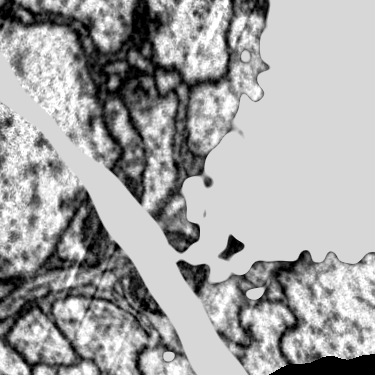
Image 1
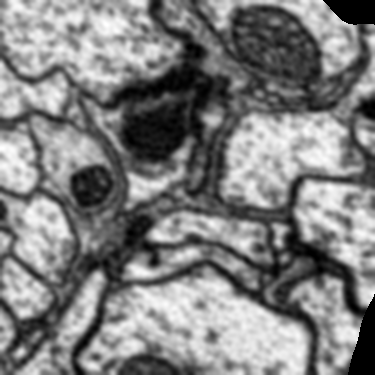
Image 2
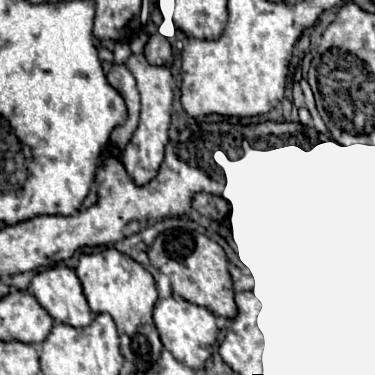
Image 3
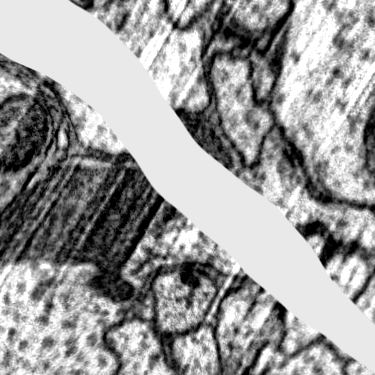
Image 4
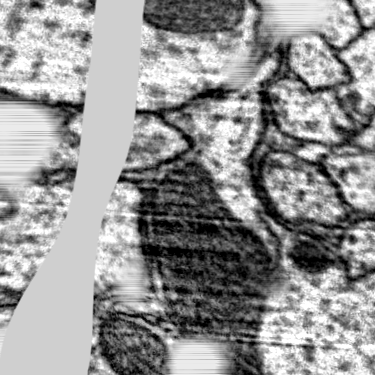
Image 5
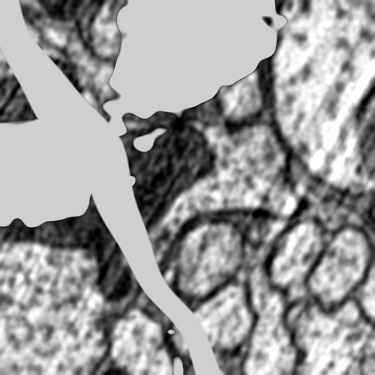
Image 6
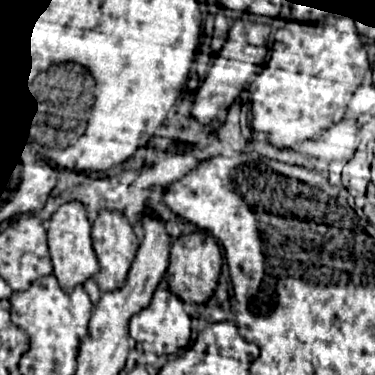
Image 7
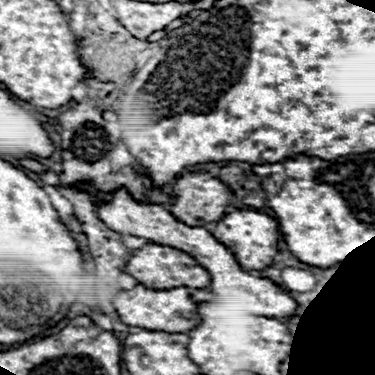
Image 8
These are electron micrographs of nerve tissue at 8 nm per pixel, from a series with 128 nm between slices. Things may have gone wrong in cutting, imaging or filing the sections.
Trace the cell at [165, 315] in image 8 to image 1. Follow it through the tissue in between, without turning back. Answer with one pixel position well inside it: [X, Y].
[36, 336]

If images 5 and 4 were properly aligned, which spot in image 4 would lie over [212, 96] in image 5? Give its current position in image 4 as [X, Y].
[299, 162]

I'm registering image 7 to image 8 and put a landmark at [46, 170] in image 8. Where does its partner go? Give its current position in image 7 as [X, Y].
[192, 101]

